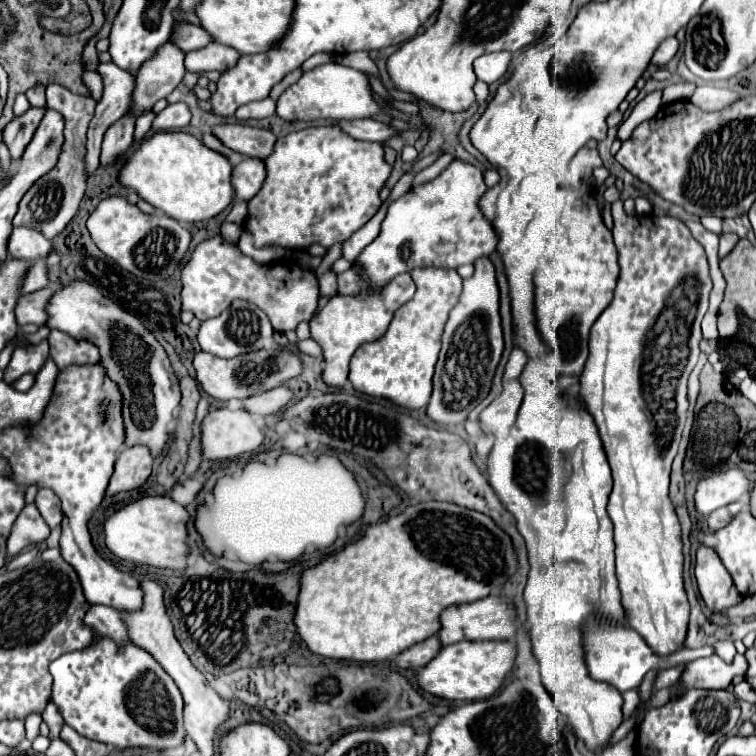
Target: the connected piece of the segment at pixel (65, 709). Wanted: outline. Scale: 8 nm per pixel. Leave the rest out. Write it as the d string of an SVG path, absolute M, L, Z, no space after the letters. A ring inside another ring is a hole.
M97 638L89 648L59 656L51 662L49 672L53 676L53 704L65 724L75 728L81 736L113 748L155 748L159 752L177 748L185 742L183 698L177 684L149 652L143 652L135 644L117 646L109 638Z

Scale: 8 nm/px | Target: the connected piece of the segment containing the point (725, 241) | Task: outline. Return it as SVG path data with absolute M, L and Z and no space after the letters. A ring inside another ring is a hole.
M721 234L721 242L719 242L719 258L723 258L727 252L733 250L733 246L737 244L739 236L737 234Z

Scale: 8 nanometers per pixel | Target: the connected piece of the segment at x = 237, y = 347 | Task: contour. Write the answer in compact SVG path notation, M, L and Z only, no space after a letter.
M235 300L231 304L231 308L223 310L219 316L205 320L197 334L201 350L209 352L213 356L219 356L219 358L235 358L235 356L241 356L247 352L261 350L271 340L271 336L273 336L273 328L267 322L265 312L261 308L257 308L255 304L249 304L243 300Z

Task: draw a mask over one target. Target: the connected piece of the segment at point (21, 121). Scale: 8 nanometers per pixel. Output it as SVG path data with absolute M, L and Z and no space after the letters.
M29 108L21 116L15 116L5 128L3 128L3 142L11 152L11 160L19 160L23 156L25 146L31 142L41 118L45 114L45 108Z

